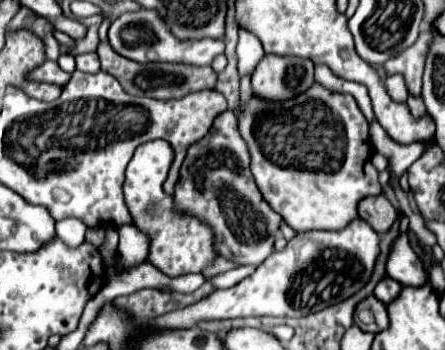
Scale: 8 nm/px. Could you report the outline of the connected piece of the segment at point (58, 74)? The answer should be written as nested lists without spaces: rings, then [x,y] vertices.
[[[47,60],[47,62],[41,64],[37,70],[33,70],[33,78],[41,80],[41,82],[53,82],[53,84],[61,84],[61,86],[65,86],[65,84],[69,82],[71,76],[69,76],[67,72],[63,72],[63,70],[59,68],[57,62]]]

